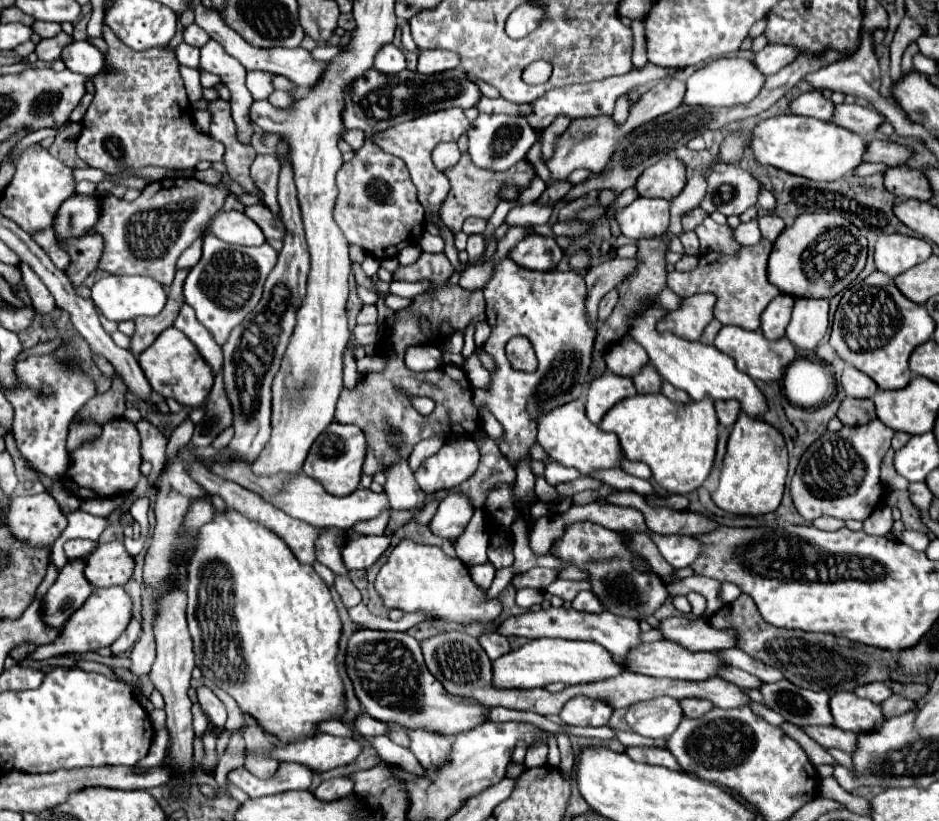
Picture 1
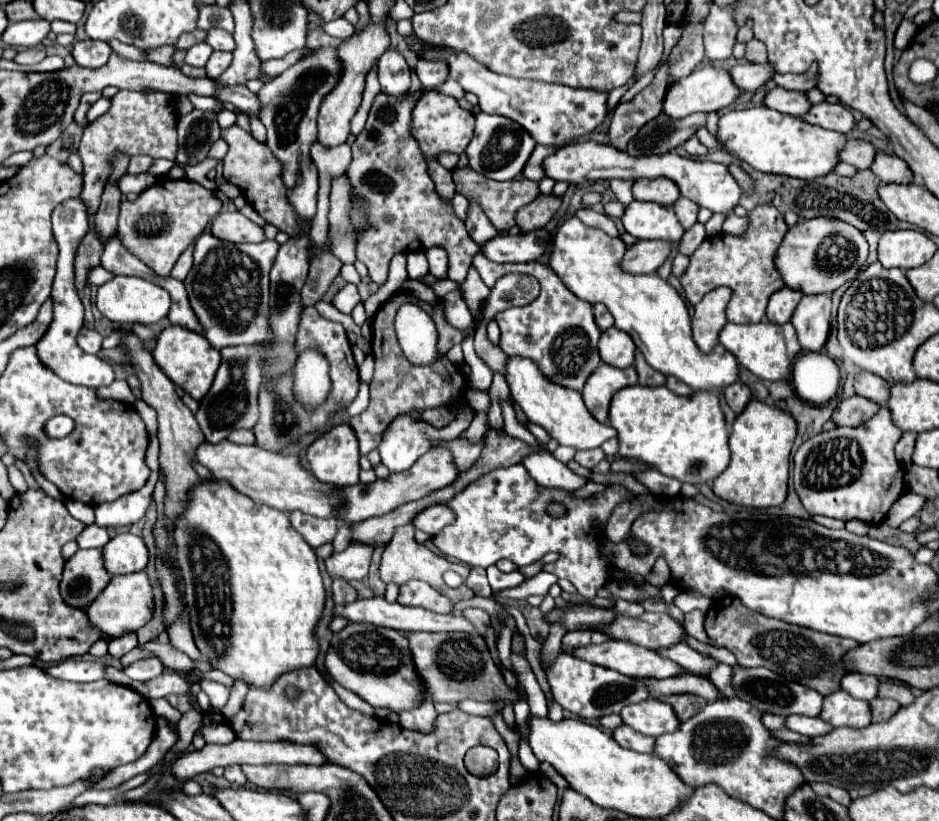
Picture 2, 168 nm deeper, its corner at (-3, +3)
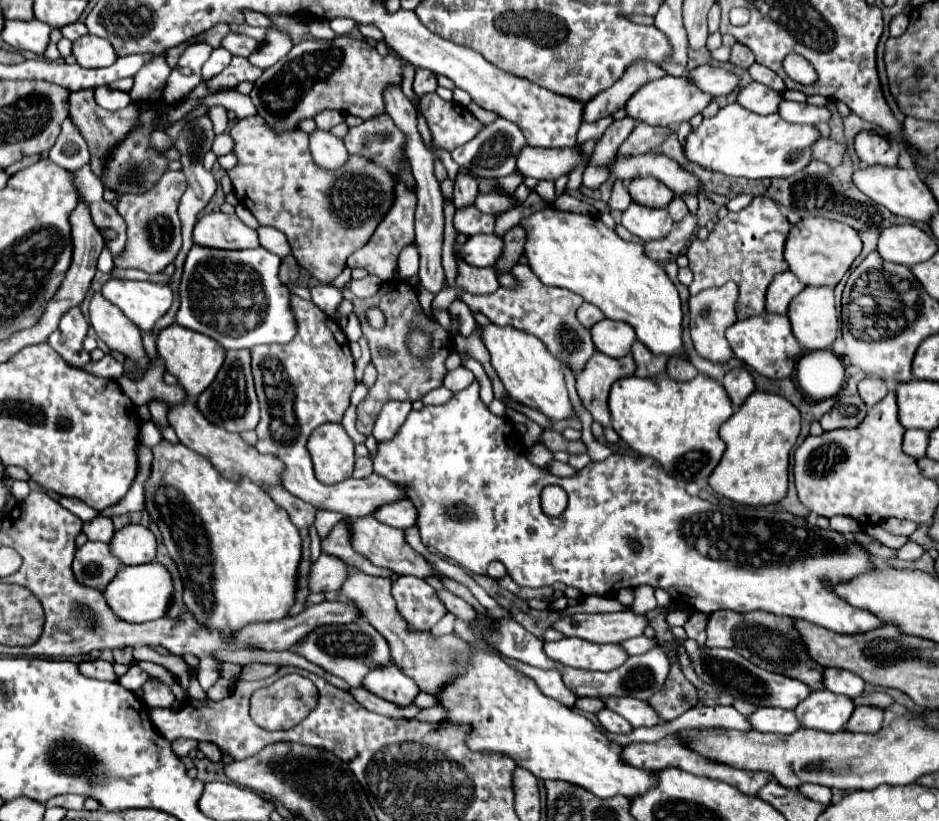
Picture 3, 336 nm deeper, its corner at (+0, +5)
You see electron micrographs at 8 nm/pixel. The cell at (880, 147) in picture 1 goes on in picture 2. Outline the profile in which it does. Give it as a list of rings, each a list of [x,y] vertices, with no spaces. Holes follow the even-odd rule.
[[[848,140],[846,148],[842,152],[842,162],[848,162],[856,168],[870,168],[870,164],[874,162],[878,152],[880,150],[866,140]]]

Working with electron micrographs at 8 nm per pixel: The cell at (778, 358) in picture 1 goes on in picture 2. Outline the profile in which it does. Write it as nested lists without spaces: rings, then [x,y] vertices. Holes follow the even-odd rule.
[[[728,322],[720,336],[720,344],[730,350],[738,362],[748,368],[752,374],[756,374],[762,380],[784,380],[792,372],[792,364],[800,354],[800,344],[794,332],[794,326],[790,322],[786,324],[770,324],[770,322],[758,322],[758,324],[732,324]]]

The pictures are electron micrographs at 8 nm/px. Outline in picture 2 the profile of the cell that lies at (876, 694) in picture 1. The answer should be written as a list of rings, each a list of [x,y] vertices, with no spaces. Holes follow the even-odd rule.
[[[852,672],[842,678],[842,688],[850,696],[866,700],[866,702],[872,702],[878,696],[878,686],[880,686],[880,680],[876,676],[868,676],[868,674],[854,674]]]

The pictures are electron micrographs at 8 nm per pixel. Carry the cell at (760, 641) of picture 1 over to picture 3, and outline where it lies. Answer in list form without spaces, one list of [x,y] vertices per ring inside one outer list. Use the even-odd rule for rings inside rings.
[[[717,610],[715,614],[709,616],[707,624],[707,646],[711,648],[731,648],[737,654],[743,654],[749,662],[755,666],[785,674],[789,678],[797,678],[805,682],[813,690],[821,690],[823,686],[823,666],[813,662],[809,654],[805,652],[805,646],[793,628],[793,618],[783,618],[775,616],[771,612],[763,610],[753,610],[747,614],[733,612],[733,610]]]

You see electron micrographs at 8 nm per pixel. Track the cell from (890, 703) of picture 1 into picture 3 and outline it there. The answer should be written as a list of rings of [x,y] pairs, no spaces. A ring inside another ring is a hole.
[[[857,706],[843,730],[847,730],[847,732],[875,734],[875,732],[881,730],[881,722],[883,722],[883,708]]]

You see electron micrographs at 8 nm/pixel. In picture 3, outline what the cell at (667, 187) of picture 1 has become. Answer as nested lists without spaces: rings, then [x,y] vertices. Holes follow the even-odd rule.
[[[633,178],[629,184],[633,202],[647,208],[665,208],[673,200],[673,192],[657,178]]]

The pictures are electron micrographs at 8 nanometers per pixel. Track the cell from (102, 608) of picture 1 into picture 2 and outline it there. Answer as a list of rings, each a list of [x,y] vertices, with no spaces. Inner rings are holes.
[[[144,572],[114,576],[104,588],[104,592],[100,592],[98,598],[86,608],[86,614],[90,628],[98,630],[104,640],[122,636],[126,632],[136,632],[152,618],[152,586],[148,576]]]

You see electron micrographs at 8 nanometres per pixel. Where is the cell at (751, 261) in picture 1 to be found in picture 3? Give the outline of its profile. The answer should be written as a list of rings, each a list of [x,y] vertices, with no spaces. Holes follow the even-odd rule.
[[[755,196],[751,206],[729,212],[723,220],[715,224],[715,230],[705,238],[695,238],[685,256],[689,258],[689,268],[693,270],[693,284],[689,286],[691,294],[697,294],[705,288],[721,286],[733,280],[739,286],[737,300],[737,318],[751,318],[765,312],[765,290],[771,278],[779,272],[787,270],[787,262],[783,258],[783,246],[789,234],[789,220],[781,214],[775,200],[765,196]]]

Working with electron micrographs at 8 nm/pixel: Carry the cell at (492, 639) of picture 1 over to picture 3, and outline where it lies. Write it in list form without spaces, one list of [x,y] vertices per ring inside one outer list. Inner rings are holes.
[[[437,590],[437,596],[439,596],[439,600],[445,604],[447,612],[455,614],[457,618],[461,618],[461,620],[465,620],[465,622],[471,622],[471,620],[477,618],[477,612],[475,612],[463,598],[451,594],[449,590]]]

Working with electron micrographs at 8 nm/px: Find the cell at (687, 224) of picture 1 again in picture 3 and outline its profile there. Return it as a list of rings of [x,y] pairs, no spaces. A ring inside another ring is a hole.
[[[673,198],[671,204],[667,206],[667,210],[669,210],[669,214],[671,214],[671,218],[673,218],[675,222],[681,222],[681,218],[689,212],[687,206],[685,206],[685,202],[683,202],[681,198]]]

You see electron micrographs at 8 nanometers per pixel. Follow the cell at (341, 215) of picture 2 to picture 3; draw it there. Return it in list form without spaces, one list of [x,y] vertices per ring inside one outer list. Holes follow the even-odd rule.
[[[319,128],[309,134],[309,148],[317,166],[325,170],[337,170],[349,156],[341,138]]]

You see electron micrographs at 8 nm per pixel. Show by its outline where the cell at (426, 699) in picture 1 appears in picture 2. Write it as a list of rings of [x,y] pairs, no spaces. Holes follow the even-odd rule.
[[[348,624],[342,632],[332,636],[326,668],[330,676],[350,692],[358,694],[374,708],[388,708],[392,712],[404,712],[418,708],[430,700],[424,680],[418,676],[410,652],[408,638],[392,628],[380,628],[374,624]]]

